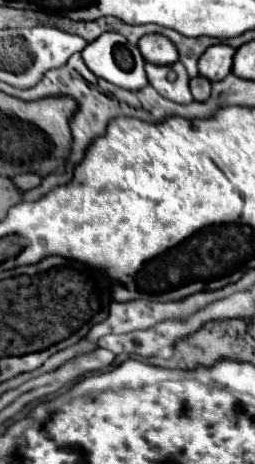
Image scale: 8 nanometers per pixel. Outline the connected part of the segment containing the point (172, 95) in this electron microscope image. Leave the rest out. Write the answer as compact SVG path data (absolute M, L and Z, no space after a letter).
M180 61L172 65L154 65L146 63L146 73L150 85L162 95L176 103L192 103L192 93L188 87L188 73Z

